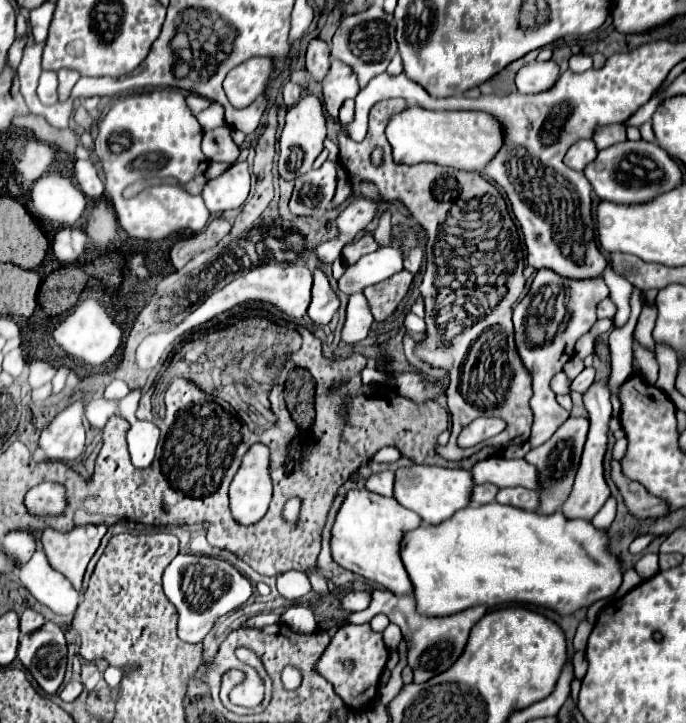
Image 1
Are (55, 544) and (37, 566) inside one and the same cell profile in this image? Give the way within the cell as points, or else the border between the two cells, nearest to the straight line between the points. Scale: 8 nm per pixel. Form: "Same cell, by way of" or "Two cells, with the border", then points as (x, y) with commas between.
Two cells, with the border (39, 544), (42, 545), (49, 564), (57, 572), (66, 576), (66, 579), (69, 579), (70, 583), (79, 591)

